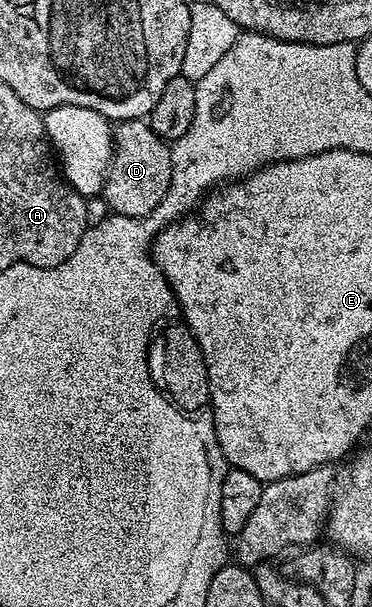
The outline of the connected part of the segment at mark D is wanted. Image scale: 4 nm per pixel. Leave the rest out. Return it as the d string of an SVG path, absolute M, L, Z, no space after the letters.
M131 118L128 122L116 122L112 135L112 162L108 166L108 175L104 177L102 198L108 201L108 210L114 214L145 218L166 196L172 179L172 151L169 143L158 137L145 119Z

